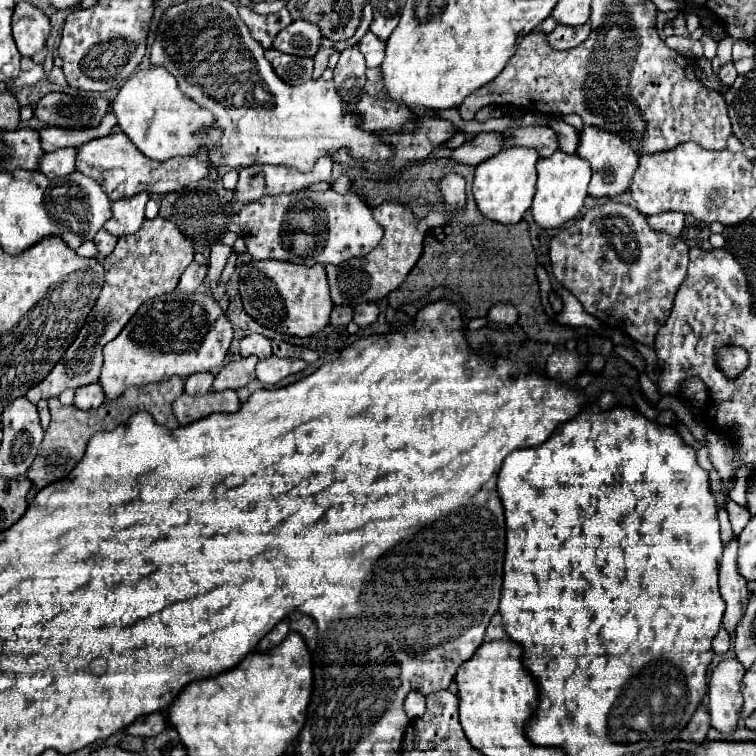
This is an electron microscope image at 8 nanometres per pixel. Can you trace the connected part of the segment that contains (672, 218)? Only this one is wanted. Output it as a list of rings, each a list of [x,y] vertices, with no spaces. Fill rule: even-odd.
[[[661,212],[659,216],[647,218],[651,230],[663,232],[669,236],[681,236],[681,230],[685,226],[685,216],[681,212]]]

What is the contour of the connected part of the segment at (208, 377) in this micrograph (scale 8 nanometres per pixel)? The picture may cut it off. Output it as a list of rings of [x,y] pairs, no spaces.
[[[199,372],[195,376],[189,376],[185,380],[185,394],[189,396],[205,396],[211,392],[211,384],[213,384],[213,374],[207,374],[207,372]]]

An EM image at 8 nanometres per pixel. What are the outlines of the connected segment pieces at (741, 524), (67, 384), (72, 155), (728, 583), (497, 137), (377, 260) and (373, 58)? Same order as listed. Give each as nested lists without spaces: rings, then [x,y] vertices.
[[[731,502],[727,504],[727,510],[729,510],[729,520],[731,520],[731,526],[733,526],[733,532],[739,534],[745,528],[747,520],[751,518],[751,512],[749,512],[749,508],[737,506],[737,504],[731,504]]]
[[[161,216],[145,220],[135,234],[119,236],[115,250],[107,258],[103,258],[105,286],[99,294],[95,308],[91,310],[91,316],[87,318],[71,348],[63,354],[63,360],[59,360],[59,364],[49,372],[43,382],[27,392],[27,398],[31,402],[39,402],[41,398],[53,398],[67,388],[81,388],[97,382],[103,362],[103,346],[123,330],[123,326],[131,320],[131,316],[145,300],[175,290],[179,276],[193,262],[193,254],[195,252],[191,242],[179,232],[173,222]]]
[[[61,148],[59,152],[43,154],[39,170],[51,180],[57,178],[57,176],[69,176],[77,170],[75,160],[77,160],[77,150],[75,148]]]
[[[733,536],[725,544],[725,552],[719,568],[719,590],[727,604],[723,626],[727,628],[729,634],[735,632],[735,626],[747,608],[747,580],[739,574],[737,552],[739,552],[739,542],[737,542],[737,536]]]
[[[481,132],[471,142],[465,142],[463,146],[455,148],[453,154],[451,154],[451,158],[455,162],[461,162],[461,164],[473,164],[473,166],[477,166],[483,160],[493,158],[495,154],[499,154],[501,150],[505,150],[503,148],[503,144],[505,144],[503,138],[505,136],[499,134],[499,132]]]
[[[385,202],[373,208],[373,218],[383,226],[385,234],[377,248],[373,248],[367,256],[351,258],[345,264],[327,264],[325,272],[329,278],[331,298],[335,304],[357,306],[361,302],[377,302],[387,296],[391,290],[399,288],[407,278],[415,262],[423,252],[423,238],[427,232],[427,222],[417,222],[411,212],[407,212],[397,202]]]
[[[367,32],[359,42],[357,42],[357,48],[361,50],[361,54],[365,56],[367,60],[367,66],[379,66],[383,62],[383,48],[385,48],[385,42],[379,40],[375,34]]]

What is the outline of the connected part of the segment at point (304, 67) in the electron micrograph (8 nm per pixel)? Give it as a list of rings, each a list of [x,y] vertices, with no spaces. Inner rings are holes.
[[[273,48],[265,50],[265,56],[283,82],[297,86],[297,84],[311,80],[311,72],[313,72],[313,60],[311,58],[283,54],[283,52],[277,52]]]

